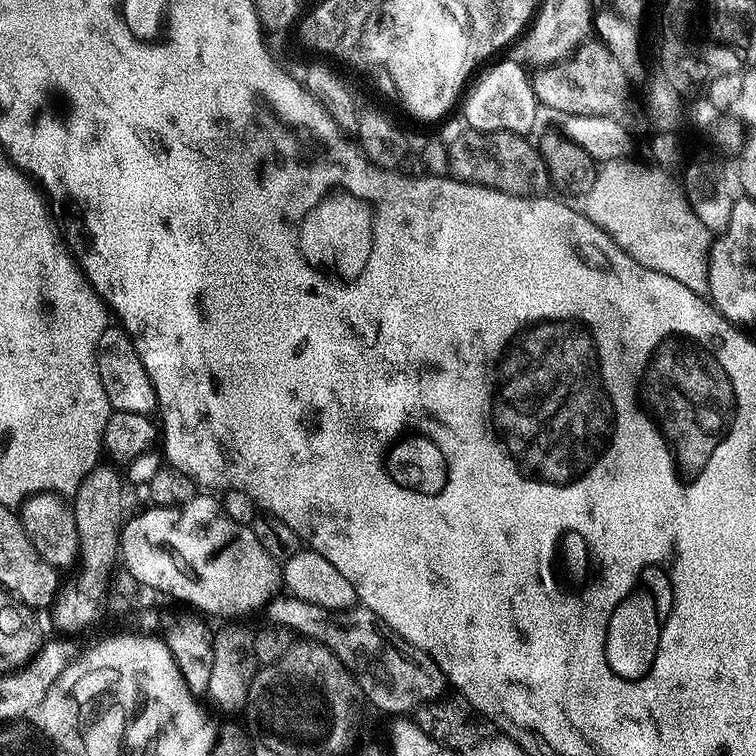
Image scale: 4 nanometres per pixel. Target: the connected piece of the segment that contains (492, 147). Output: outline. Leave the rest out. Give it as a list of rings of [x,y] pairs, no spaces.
[[[464,130],[464,133],[448,144],[450,154],[449,173],[455,179],[465,180],[468,184],[477,184],[498,190],[502,194],[514,194],[515,196],[542,196],[549,191],[548,186],[553,183],[548,171],[544,154],[534,143],[531,144],[528,136],[519,136],[513,132],[474,132]]]

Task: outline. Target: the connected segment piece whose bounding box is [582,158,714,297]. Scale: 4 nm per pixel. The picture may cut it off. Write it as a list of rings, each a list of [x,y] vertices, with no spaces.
[[[632,158],[606,160],[599,165],[594,186],[583,197],[582,211],[634,262],[646,266],[646,270],[658,270],[658,274],[670,274],[670,278],[682,282],[694,294],[708,296],[708,252],[712,248],[713,233],[702,226],[698,214],[684,196],[683,187],[667,176],[659,167],[647,168],[635,164]]]

